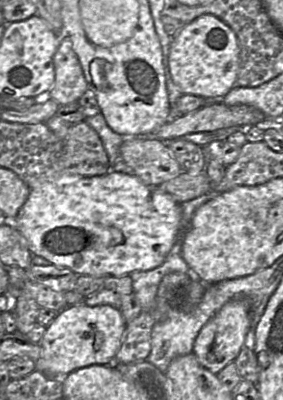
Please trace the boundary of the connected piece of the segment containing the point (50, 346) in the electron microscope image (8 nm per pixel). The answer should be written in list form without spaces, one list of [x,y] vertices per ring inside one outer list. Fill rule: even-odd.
[[[84,303],[68,305],[47,326],[40,341],[42,355],[35,361],[35,370],[45,376],[64,378],[87,366],[112,365],[121,346],[126,325],[118,308],[109,305],[89,307]]]

